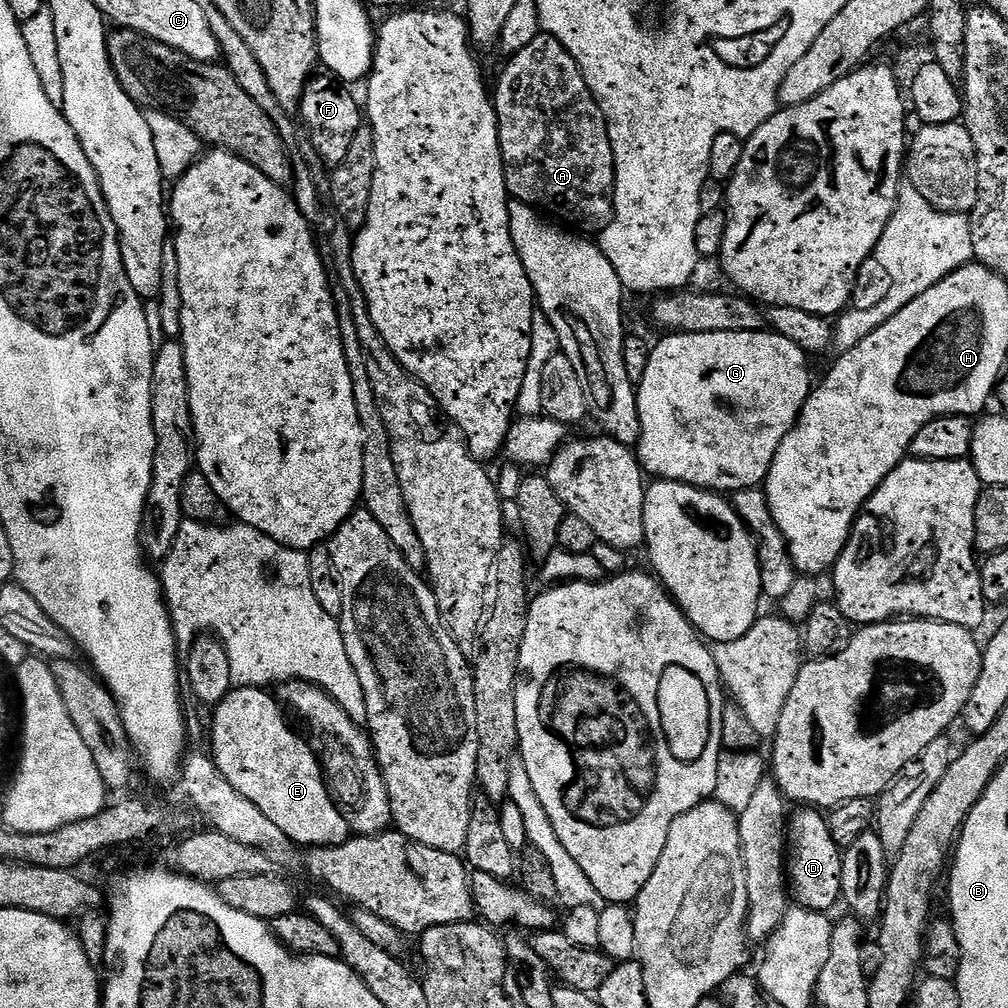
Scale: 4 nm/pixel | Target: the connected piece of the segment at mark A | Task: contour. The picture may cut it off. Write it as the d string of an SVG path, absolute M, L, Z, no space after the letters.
M547 34L536 36L530 46L518 50L509 60L512 61L505 66L500 81L494 84L496 121L509 197L531 204L581 233L605 232L612 227L616 163L606 118L588 88L588 79L582 78L578 62L574 62L562 42Z

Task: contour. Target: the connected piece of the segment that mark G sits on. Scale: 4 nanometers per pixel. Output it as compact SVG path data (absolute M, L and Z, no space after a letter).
M765 330L762 332L707 332L694 334L693 332L677 332L665 335L649 351L648 361L644 373L636 388L636 405L640 419L640 442L638 445L638 459L640 467L649 477L658 480L673 480L689 484L695 488L706 488L717 494L731 494L743 488L758 488L768 477L770 466L774 462L774 454L778 454L778 446L782 446L782 438L790 434L800 416L802 406L808 401L808 395L814 387L814 379L808 373L809 357L790 338L782 338L777 332Z

